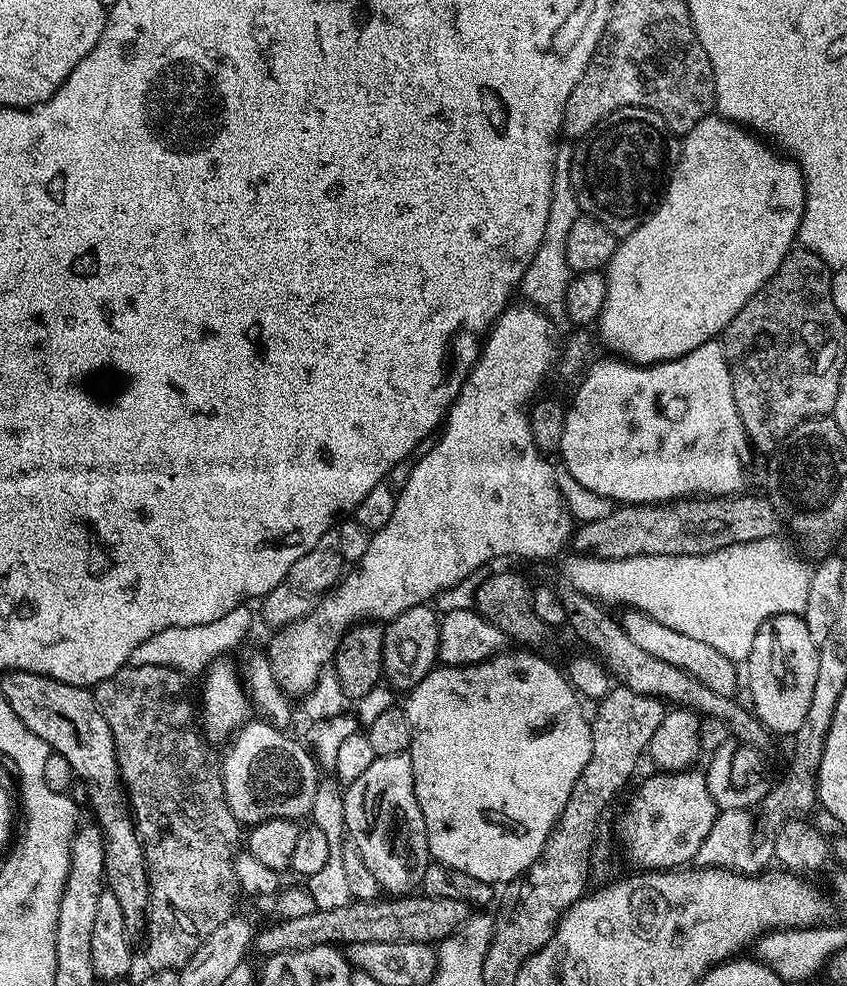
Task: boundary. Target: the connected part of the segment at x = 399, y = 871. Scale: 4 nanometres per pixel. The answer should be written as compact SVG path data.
M390 754L378 756L363 771L362 776L353 784L347 785L344 795L345 829L347 835L356 843L370 874L380 883L385 893L412 894L423 885L424 875L430 863L426 822L414 794L414 774L412 758L407 754Z

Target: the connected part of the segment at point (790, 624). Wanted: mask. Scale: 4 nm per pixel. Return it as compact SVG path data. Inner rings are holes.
M782 614L762 622L746 667L746 688L748 684L752 691L751 707L757 719L769 733L796 733L805 721L806 710L810 710L810 697L818 675L818 645L810 638L803 615Z

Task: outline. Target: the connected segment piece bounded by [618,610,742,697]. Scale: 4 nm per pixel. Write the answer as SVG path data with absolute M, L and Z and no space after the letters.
M628 610L623 614L625 616L620 616L618 621L626 638L630 638L630 642L646 650L646 654L654 654L654 658L662 658L662 662L670 662L670 666L678 666L678 670L687 672L702 686L714 690L714 694L730 697L737 695L736 687L739 684L741 687L742 676L741 673L740 676L736 673L737 661L726 658L722 650L714 650L710 642L698 642L698 638L690 638L690 634L678 634L678 630L670 630L670 626L662 626L662 622L650 618L650 614L645 612Z

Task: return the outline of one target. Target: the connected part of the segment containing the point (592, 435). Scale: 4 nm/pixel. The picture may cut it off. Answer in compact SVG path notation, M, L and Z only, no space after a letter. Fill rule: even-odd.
M719 339L708 340L702 346L690 350L690 354L680 356L676 360L664 360L661 364L633 364L623 358L608 359L612 360L600 360L596 365L593 363L583 373L579 381L581 384L577 386L576 393L572 396L572 404L570 400L567 405L558 453L558 459L564 463L561 464L563 471L569 472L581 486L586 486L586 490L594 490L594 494L607 496L617 505L671 504L674 500L734 496L745 491L744 459L747 458L748 452L750 453L750 445L744 434L738 406L734 402L734 386L730 382L724 346Z

